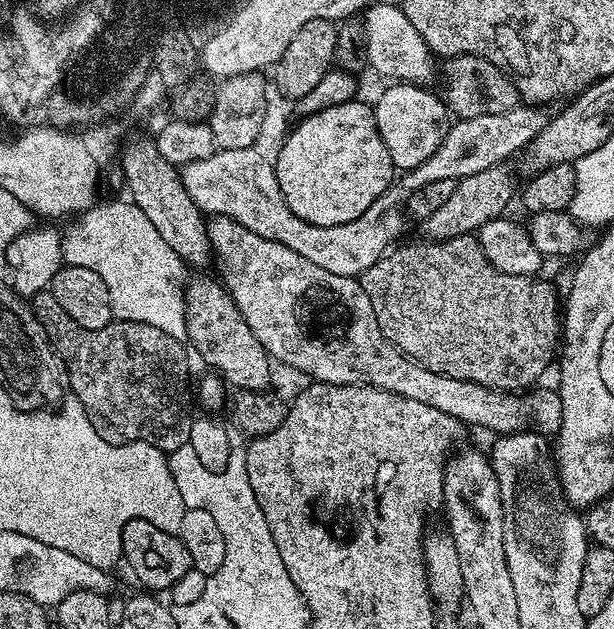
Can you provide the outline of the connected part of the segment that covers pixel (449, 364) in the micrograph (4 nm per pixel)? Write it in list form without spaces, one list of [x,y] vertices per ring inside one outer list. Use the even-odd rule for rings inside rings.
[[[468,235],[466,237],[454,237],[453,239],[445,239],[444,241],[427,241],[422,243],[423,245],[403,245],[392,248],[390,251],[383,254],[381,259],[377,259],[377,263],[373,263],[373,267],[369,267],[361,274],[361,280],[365,287],[365,295],[369,295],[369,303],[373,303],[373,315],[377,315],[377,323],[381,327],[381,331],[385,335],[385,339],[389,339],[395,344],[398,349],[407,357],[412,357],[419,365],[424,365],[429,371],[437,371],[441,375],[449,375],[453,379],[465,379],[469,383],[477,383],[478,385],[484,385],[490,389],[502,389],[504,391],[523,391],[528,387],[534,386],[539,376],[546,371],[547,368],[552,368],[553,362],[557,357],[557,346],[561,341],[561,297],[555,294],[555,289],[547,281],[539,281],[535,277],[526,277],[525,275],[511,275],[505,271],[497,271],[497,267],[493,267],[485,259],[485,251],[481,251],[479,246],[479,238],[475,235]]]

